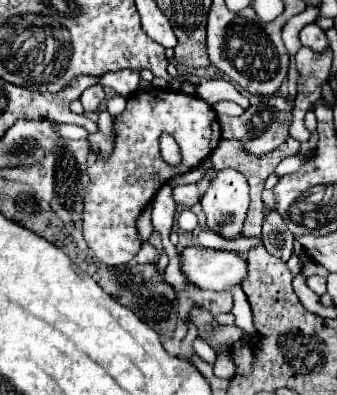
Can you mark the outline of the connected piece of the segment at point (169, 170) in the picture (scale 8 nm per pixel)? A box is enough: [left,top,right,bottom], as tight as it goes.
[82,88,220,266]

